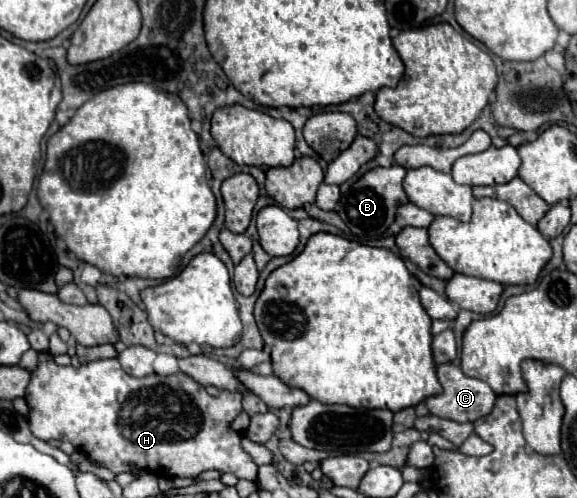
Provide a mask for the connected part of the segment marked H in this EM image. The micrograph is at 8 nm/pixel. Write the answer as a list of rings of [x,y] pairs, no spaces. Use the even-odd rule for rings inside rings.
[[[39,354],[39,366],[35,372],[31,372],[31,382],[27,386],[27,394],[25,394],[25,402],[29,406],[29,426],[31,426],[31,432],[35,438],[39,440],[69,440],[79,452],[83,454],[89,454],[93,460],[97,460],[101,466],[109,468],[111,472],[119,474],[119,472],[129,472],[129,466],[137,466],[141,470],[147,470],[155,476],[167,476],[167,478],[175,478],[175,476],[181,476],[181,478],[195,478],[199,476],[201,472],[205,470],[219,470],[219,472],[233,472],[237,478],[245,478],[245,480],[255,480],[257,476],[257,464],[253,462],[253,458],[243,450],[241,446],[241,434],[235,432],[231,428],[231,422],[237,418],[237,414],[243,410],[241,408],[241,402],[243,402],[243,394],[241,392],[227,392],[227,390],[221,390],[219,396],[209,396],[205,392],[205,388],[201,384],[197,384],[193,378],[189,378],[187,374],[171,374],[171,376],[159,376],[159,374],[151,374],[151,376],[143,376],[143,378],[133,378],[133,376],[127,376],[121,368],[121,364],[117,362],[117,358],[113,360],[95,360],[95,362],[87,362],[87,364],[81,364],[79,368],[73,368],[73,366],[57,366],[51,358],[51,354]]]

